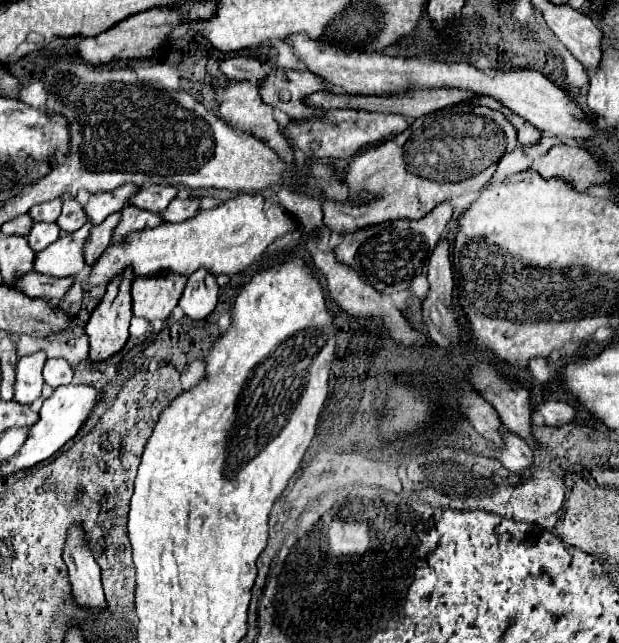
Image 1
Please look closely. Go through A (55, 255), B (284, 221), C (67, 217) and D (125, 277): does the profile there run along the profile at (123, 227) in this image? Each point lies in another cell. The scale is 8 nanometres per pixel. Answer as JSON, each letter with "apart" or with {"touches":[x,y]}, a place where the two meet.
{"A":"apart","B":{"touches":[134,232]},"C":"apart","D":"apart"}

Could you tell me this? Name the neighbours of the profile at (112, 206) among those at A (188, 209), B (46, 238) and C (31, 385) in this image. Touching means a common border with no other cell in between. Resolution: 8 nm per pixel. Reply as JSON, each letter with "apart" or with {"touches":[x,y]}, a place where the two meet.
{"A":"apart","B":"apart","C":"apart"}

